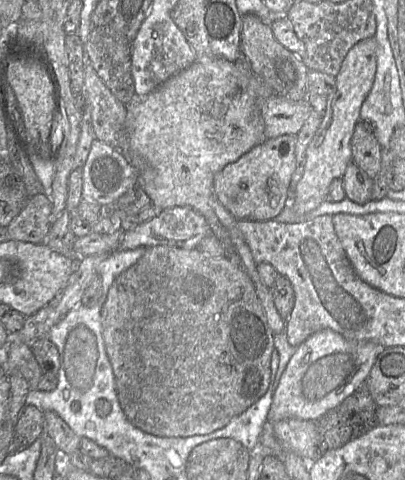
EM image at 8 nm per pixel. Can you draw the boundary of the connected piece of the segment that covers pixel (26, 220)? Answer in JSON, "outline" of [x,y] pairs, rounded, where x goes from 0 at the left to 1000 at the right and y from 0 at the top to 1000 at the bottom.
{"outline":[[[96,402],[72,413],[59,435],[17,473],[22,500],[104,508],[128,469],[123,410]]]}

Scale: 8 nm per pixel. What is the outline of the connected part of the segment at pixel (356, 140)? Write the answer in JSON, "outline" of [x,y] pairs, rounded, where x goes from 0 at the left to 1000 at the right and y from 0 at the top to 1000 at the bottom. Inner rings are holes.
{"outline":[[[894,250],[877,260],[864,298],[869,338],[923,377],[941,360],[943,306],[906,263]]]}

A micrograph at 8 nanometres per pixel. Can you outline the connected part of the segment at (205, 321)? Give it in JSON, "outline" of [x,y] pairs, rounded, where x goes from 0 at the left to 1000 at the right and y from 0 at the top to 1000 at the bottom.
{"outline":[[[412,510],[360,517],[356,531],[296,571],[272,598],[249,648],[252,700],[277,760],[286,819],[311,871],[341,894],[388,910],[469,910],[506,906],[560,885],[573,871],[610,854],[657,817],[669,783],[669,740],[677,694],[632,613],[625,588],[595,556],[563,533],[523,535],[491,517],[457,519]]]}

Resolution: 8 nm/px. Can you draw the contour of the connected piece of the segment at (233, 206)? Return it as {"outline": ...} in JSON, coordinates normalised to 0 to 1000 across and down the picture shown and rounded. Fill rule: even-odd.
{"outline":[[[728,281],[659,290],[565,340],[528,367],[526,398],[536,419],[585,458],[679,456],[714,425],[719,369],[728,354]]]}

